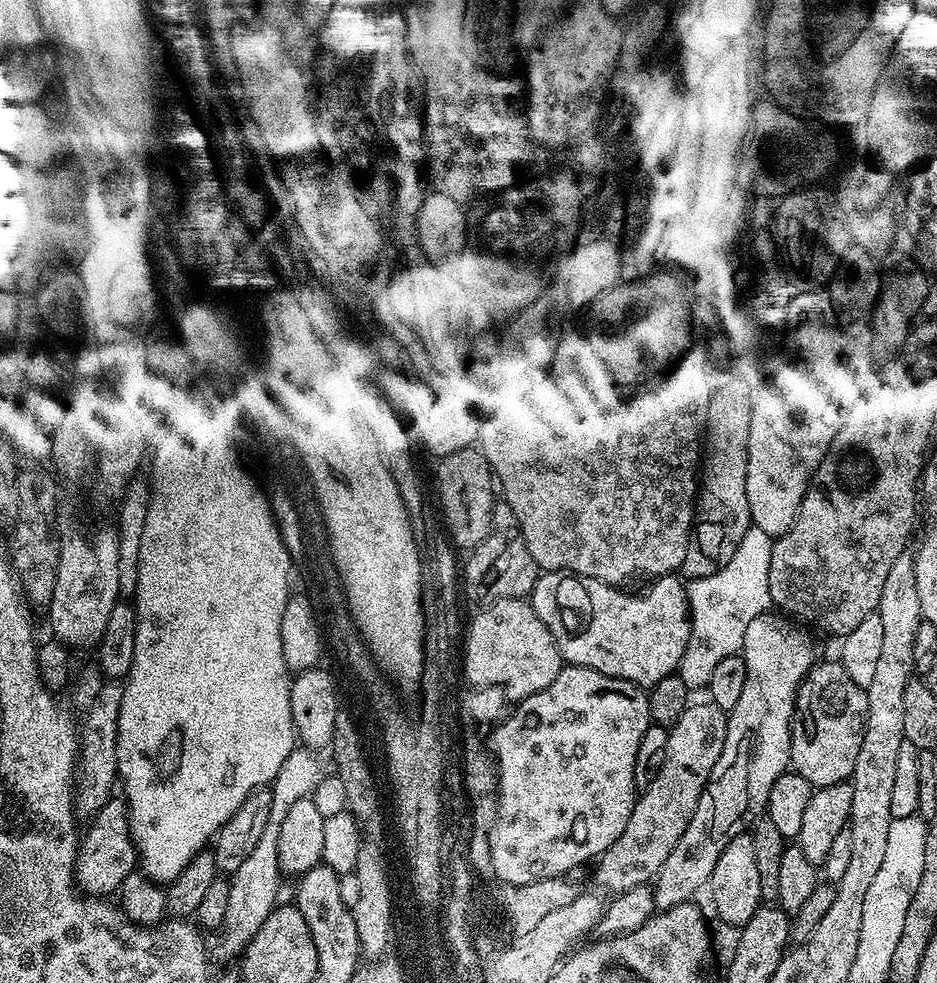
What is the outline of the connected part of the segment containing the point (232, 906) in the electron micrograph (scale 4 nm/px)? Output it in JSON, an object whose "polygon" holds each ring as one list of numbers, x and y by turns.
{"polygon":[[312,750,292,751,290,758,286,758,282,770,278,770,276,779,270,785,272,801,266,830,262,830,262,838,258,838,258,846,254,846,254,851,246,858,246,862,242,862,242,866,230,878,230,902,226,906,224,927,218,932,220,956,224,960,230,960,226,962,235,961,243,953,254,938,254,934,258,934,262,922,266,922,272,909,277,907,276,895,280,892,280,878,282,879,278,856,279,831,286,814,290,811,290,806,299,799,311,797,321,782,322,772,316,756,317,753]]}

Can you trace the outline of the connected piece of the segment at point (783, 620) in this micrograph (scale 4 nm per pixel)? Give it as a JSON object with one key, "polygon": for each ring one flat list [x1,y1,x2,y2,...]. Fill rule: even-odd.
{"polygon":[[776,610,758,614,758,618,754,618,754,622,746,626,746,638,742,649,746,662,746,687,738,697,738,706,734,706,728,713,726,742,722,746,718,762,714,762,714,770,702,790,702,798,698,798,698,806,686,830,682,830,678,846,670,850,670,858,662,862,659,872,654,877,652,894,657,909,673,908,675,904,691,901,695,897,692,895,703,884,705,887,711,881,714,866,718,863,722,850,726,850,726,846,730,846,734,838,745,835,752,825,765,815,770,798,770,786,774,786,774,782,781,774,789,771,792,758,792,717,796,714,796,695,800,683,808,677,809,670,818,660,816,648,803,630,805,631,799,623,793,622,787,615]]}

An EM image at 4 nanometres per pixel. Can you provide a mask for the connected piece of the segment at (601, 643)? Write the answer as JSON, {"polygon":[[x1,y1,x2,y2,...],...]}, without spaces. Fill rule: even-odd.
{"polygon":[[544,572,537,579,530,603,554,634,560,655,569,665,598,670,650,690,679,669,692,633,685,581,679,575,665,574,655,577,653,584,649,592,631,596,589,576]]}

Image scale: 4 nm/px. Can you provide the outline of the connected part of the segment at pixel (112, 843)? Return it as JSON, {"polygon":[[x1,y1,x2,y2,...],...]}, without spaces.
{"polygon":[[110,798,102,810,91,817,88,829,79,837,79,848,74,853,74,884,85,896,108,898,119,893,122,882,131,872,137,871,138,853,132,840,128,821,128,806,123,799]]}

